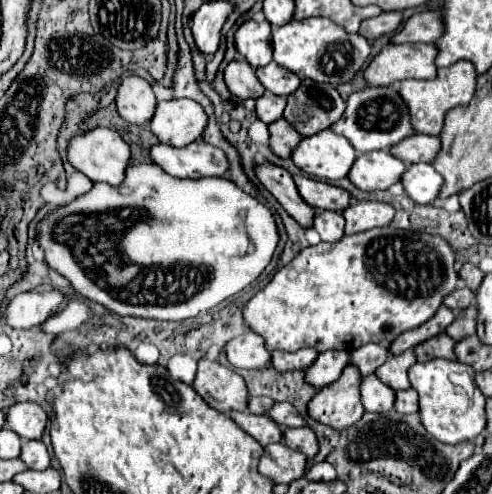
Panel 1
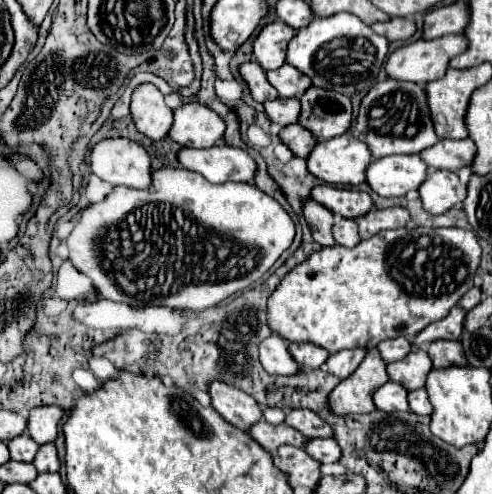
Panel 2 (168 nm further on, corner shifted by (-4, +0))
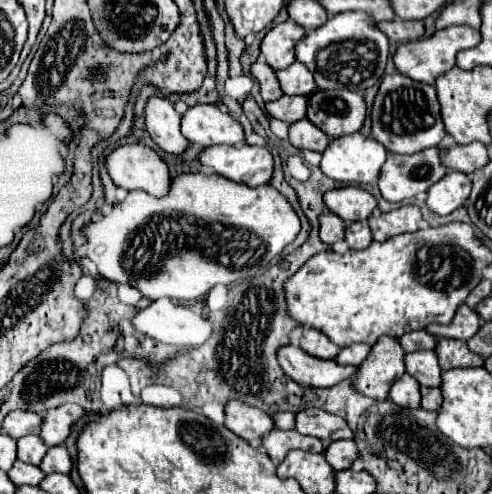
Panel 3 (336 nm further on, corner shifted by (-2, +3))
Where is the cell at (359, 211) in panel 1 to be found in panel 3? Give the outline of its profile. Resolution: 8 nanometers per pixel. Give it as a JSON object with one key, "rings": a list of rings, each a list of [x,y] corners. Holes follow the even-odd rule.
{"rings":[[[411,204],[401,206],[387,214],[371,216],[367,220],[373,240],[387,240],[389,236],[395,236],[395,234],[415,232],[419,230],[419,222],[421,222],[421,212],[417,206],[411,206]]]}

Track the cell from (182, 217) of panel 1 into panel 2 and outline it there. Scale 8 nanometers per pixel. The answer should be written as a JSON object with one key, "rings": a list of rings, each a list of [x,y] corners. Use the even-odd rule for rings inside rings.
{"rings":[[[167,167],[153,171],[151,187],[115,187],[103,203],[81,211],[81,219],[71,231],[67,245],[71,251],[69,261],[77,271],[93,279],[101,299],[121,301],[131,307],[165,305],[201,311],[259,281],[279,255],[289,249],[293,237],[295,223],[289,213],[259,187],[233,181],[213,185],[199,173]]]}

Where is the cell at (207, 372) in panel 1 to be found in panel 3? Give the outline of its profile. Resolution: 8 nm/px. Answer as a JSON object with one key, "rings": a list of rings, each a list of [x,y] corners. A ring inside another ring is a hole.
{"rings":[[[229,400],[225,404],[225,426],[251,444],[257,444],[275,424],[263,410],[253,408],[241,400]]]}

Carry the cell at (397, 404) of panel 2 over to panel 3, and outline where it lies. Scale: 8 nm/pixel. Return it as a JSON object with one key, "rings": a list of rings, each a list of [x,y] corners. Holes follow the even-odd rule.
{"rings":[[[403,374],[399,380],[393,382],[389,390],[389,400],[403,406],[403,408],[419,408],[419,384],[413,380],[413,376]]]}

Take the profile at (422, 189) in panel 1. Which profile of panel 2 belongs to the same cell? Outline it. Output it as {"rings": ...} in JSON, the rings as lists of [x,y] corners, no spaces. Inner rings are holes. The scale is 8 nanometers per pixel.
{"rings":[[[429,171],[419,193],[425,211],[441,215],[465,199],[467,185],[463,185],[453,171]]]}

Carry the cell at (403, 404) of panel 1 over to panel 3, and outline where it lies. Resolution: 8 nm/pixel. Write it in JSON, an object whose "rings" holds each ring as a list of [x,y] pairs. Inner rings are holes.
{"rings":[[[421,386],[421,408],[423,410],[437,410],[441,404],[441,392],[439,388],[423,388]]]}

